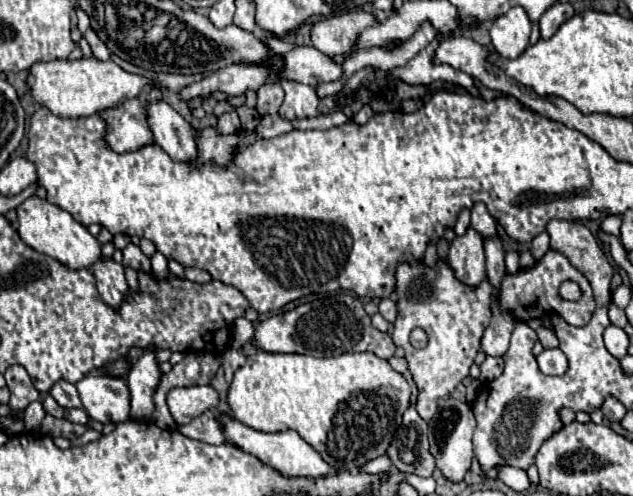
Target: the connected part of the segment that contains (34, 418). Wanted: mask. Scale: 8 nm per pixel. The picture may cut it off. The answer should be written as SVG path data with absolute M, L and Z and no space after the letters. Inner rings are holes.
M42 399L30 403L30 405L26 407L24 415L22 415L22 419L24 419L24 423L26 423L26 429L32 431L32 429L40 427L40 421L44 419L44 415L46 415L46 411L44 411L44 407L42 407Z

